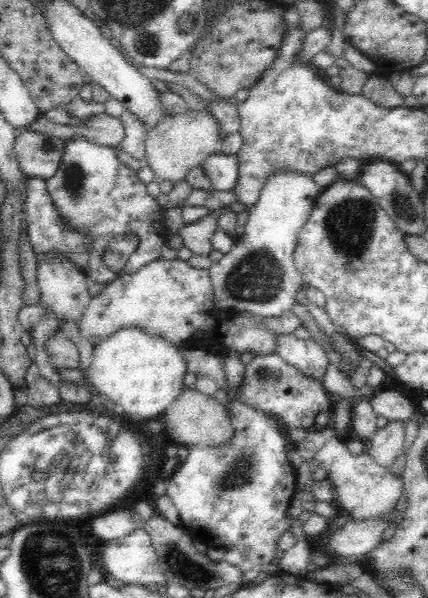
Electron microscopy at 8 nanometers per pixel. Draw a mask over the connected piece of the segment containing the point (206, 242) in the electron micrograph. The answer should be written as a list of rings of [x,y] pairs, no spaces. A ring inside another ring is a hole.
[[[222,209],[211,211],[211,215],[187,224],[179,234],[184,241],[184,247],[190,249],[193,254],[209,256],[213,247],[210,243],[212,235],[218,229],[218,217]]]

